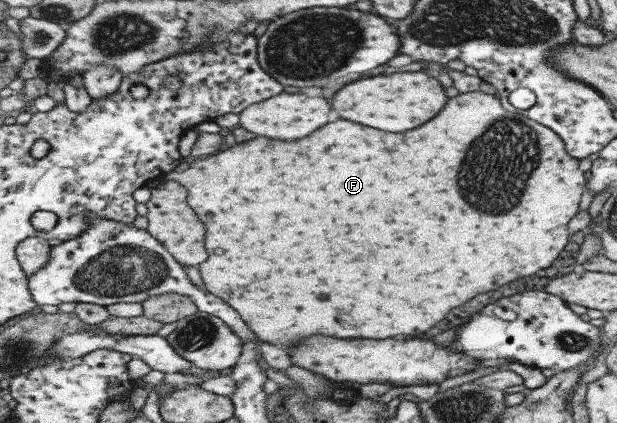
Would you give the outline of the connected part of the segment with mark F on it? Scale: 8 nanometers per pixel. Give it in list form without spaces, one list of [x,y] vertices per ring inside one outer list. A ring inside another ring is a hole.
[[[471,91],[470,93],[459,93],[457,96],[452,97],[448,103],[446,103],[446,109],[442,113],[438,113],[438,117],[434,117],[434,121],[428,121],[426,125],[410,131],[410,133],[384,133],[384,131],[378,131],[378,129],[370,129],[366,125],[360,125],[360,123],[352,123],[352,121],[346,121],[346,119],[340,119],[336,123],[330,123],[326,125],[326,129],[318,129],[318,133],[302,139],[302,141],[274,141],[274,139],[266,139],[266,137],[258,137],[258,139],[252,139],[252,141],[246,141],[242,145],[236,145],[236,147],[228,148],[228,151],[218,152],[218,155],[212,154],[212,157],[205,159],[196,160],[193,156],[184,158],[185,161],[189,162],[189,168],[182,172],[171,172],[166,177],[172,180],[178,180],[182,185],[186,186],[189,190],[189,203],[190,207],[202,217],[206,229],[208,229],[208,239],[206,239],[206,249],[210,253],[210,259],[206,261],[206,265],[200,264],[198,269],[200,271],[204,285],[208,287],[210,293],[222,297],[228,305],[232,305],[234,309],[238,309],[238,313],[244,317],[244,321],[252,327],[252,331],[258,333],[260,340],[271,343],[272,345],[286,345],[290,347],[292,343],[300,341],[300,339],[306,339],[310,335],[330,335],[330,337],[340,337],[340,339],[356,339],[356,337],[396,337],[396,335],[416,335],[416,333],[424,333],[428,329],[432,329],[436,323],[440,323],[442,319],[446,319],[446,315],[454,309],[454,307],[460,307],[464,305],[466,301],[474,299],[476,295],[482,293],[488,293],[488,291],[494,291],[494,289],[500,289],[502,285],[506,283],[512,283],[520,277],[528,277],[528,275],[534,275],[538,273],[538,269],[544,269],[549,267],[554,260],[557,259],[558,255],[564,254],[566,243],[568,243],[568,231],[566,231],[566,225],[569,225],[568,219],[573,219],[578,213],[578,199],[582,195],[582,189],[584,189],[584,175],[582,171],[578,169],[578,158],[574,158],[565,149],[565,142],[555,134],[553,130],[548,129],[546,126],[540,125],[537,121],[530,119],[526,114],[517,114],[516,112],[508,111],[501,98],[497,95],[483,93],[482,91]],[[420,273],[430,273],[430,277],[438,277],[440,279],[414,279],[414,277],[424,277]],[[412,289],[418,289],[422,295],[402,295],[402,293],[414,293]]]

